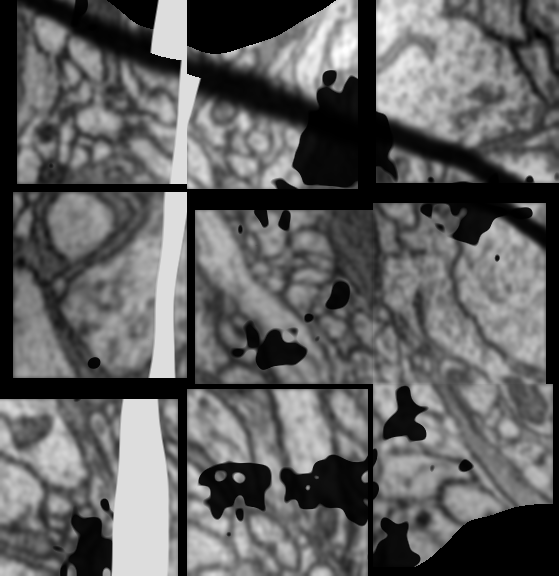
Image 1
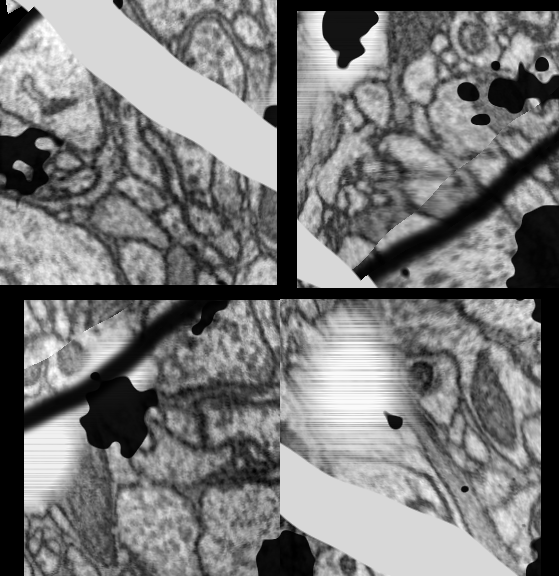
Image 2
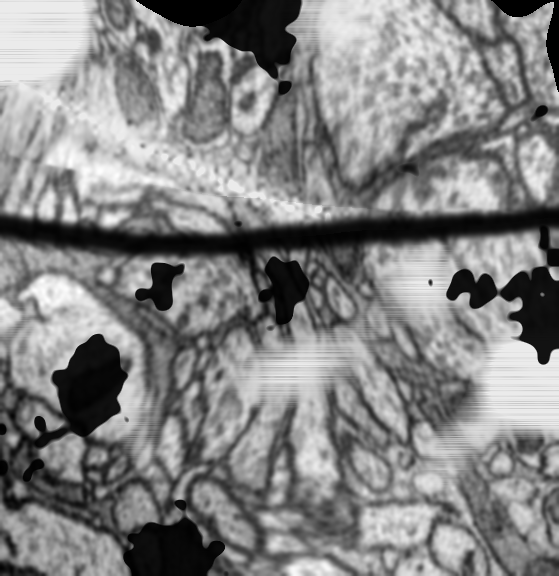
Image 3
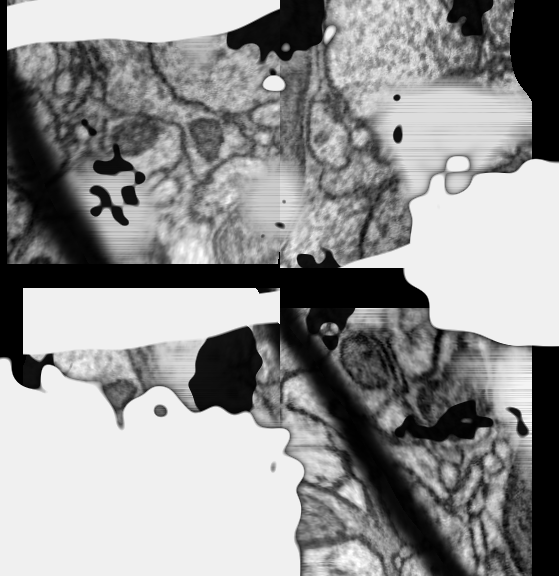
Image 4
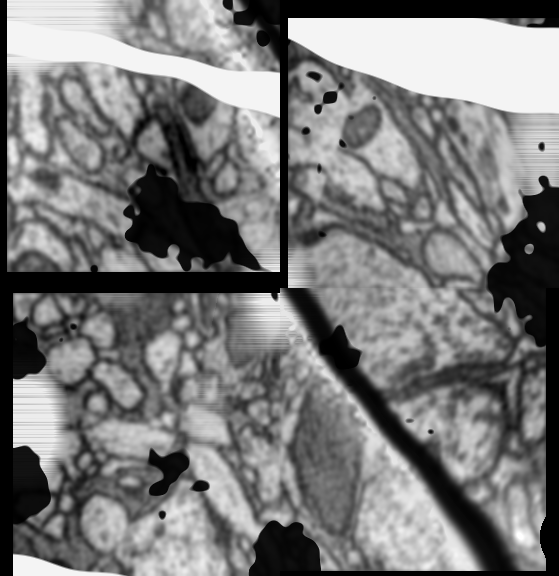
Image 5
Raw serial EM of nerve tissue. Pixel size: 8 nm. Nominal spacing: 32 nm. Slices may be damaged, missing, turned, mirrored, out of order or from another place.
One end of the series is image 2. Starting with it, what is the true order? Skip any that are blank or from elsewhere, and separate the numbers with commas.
2, 1, 3, 5, 4

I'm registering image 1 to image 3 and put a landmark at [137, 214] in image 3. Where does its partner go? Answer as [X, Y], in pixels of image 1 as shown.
[124, 155]

